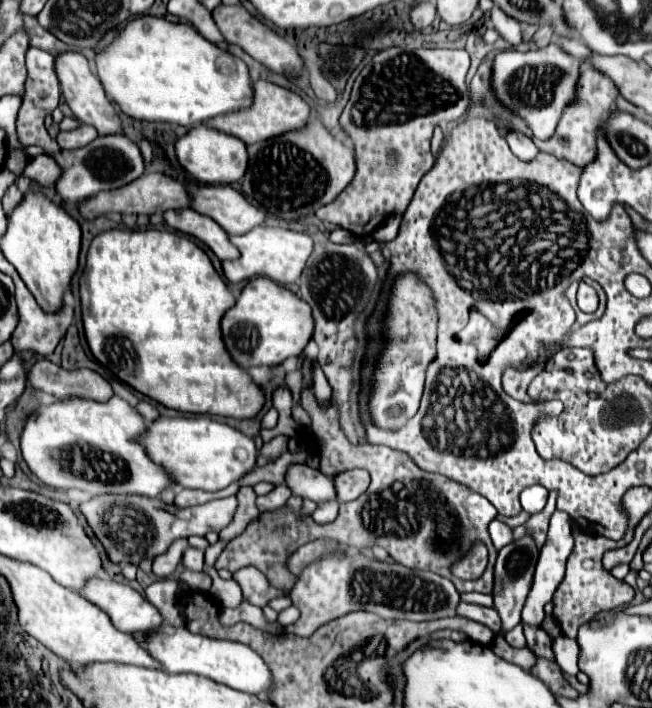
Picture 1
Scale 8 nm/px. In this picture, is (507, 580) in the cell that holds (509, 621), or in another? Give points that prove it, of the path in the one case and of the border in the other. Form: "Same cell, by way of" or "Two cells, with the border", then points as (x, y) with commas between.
Same cell, by way of (506, 620), (505, 611)

